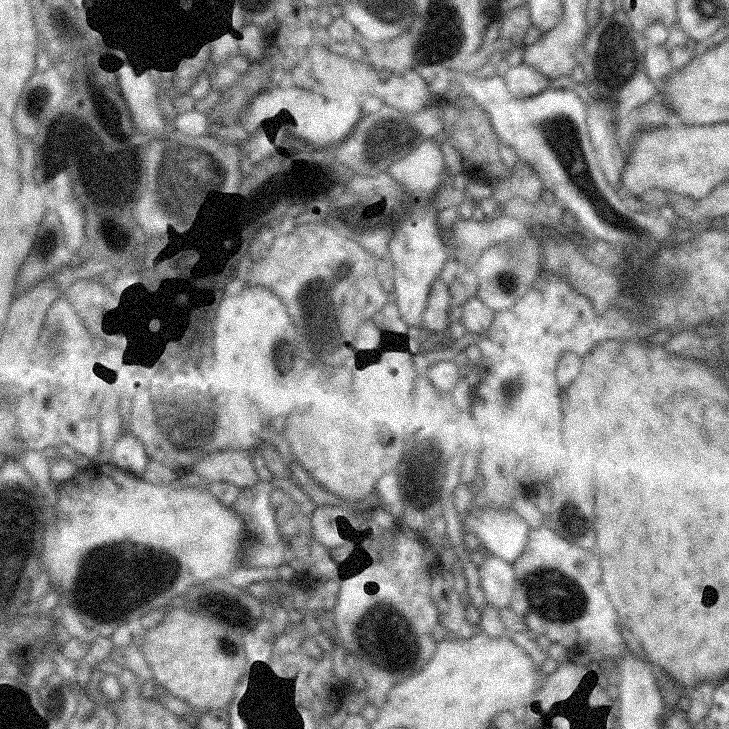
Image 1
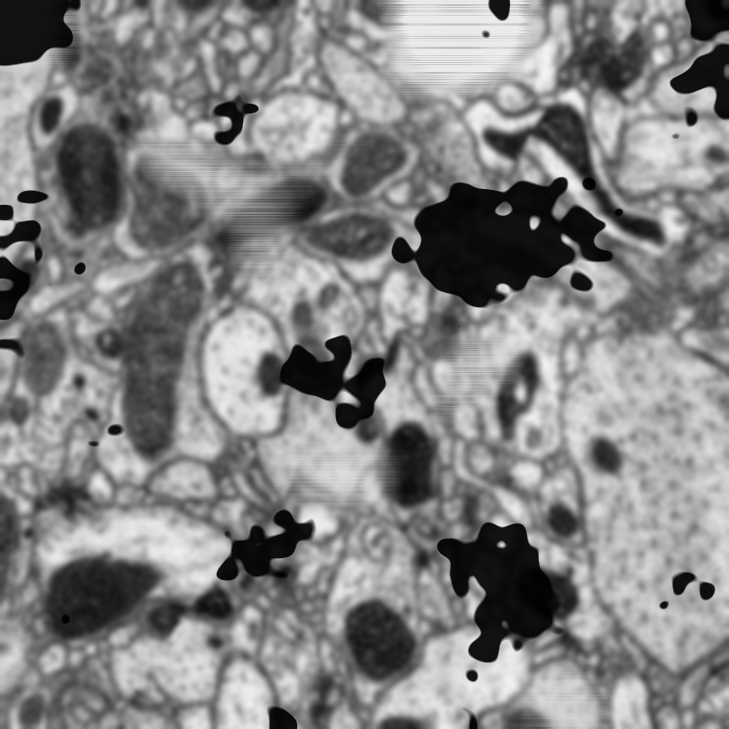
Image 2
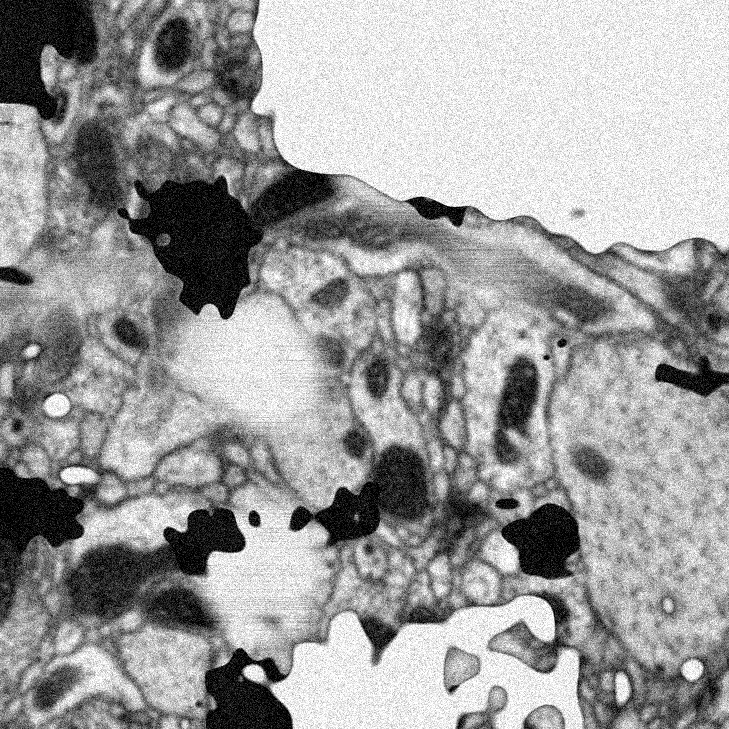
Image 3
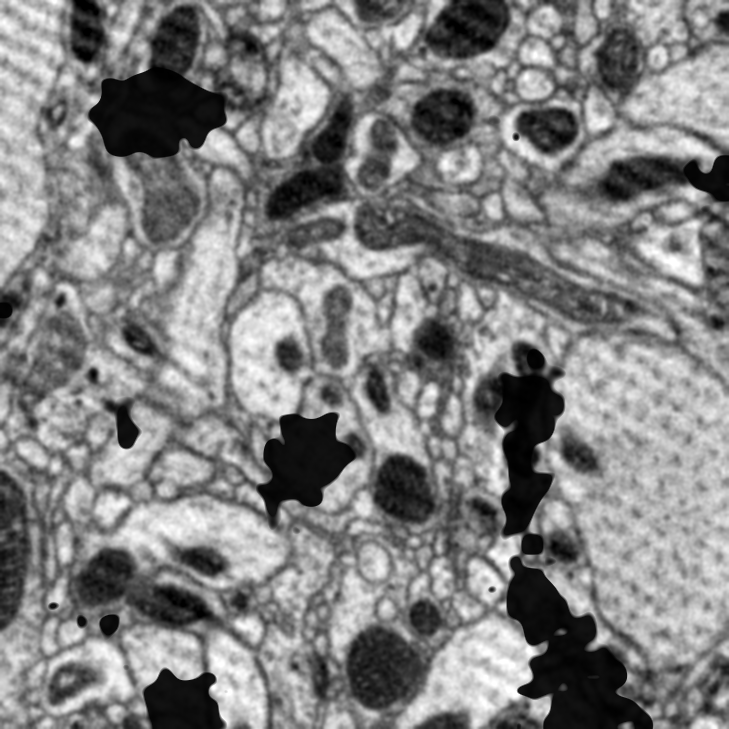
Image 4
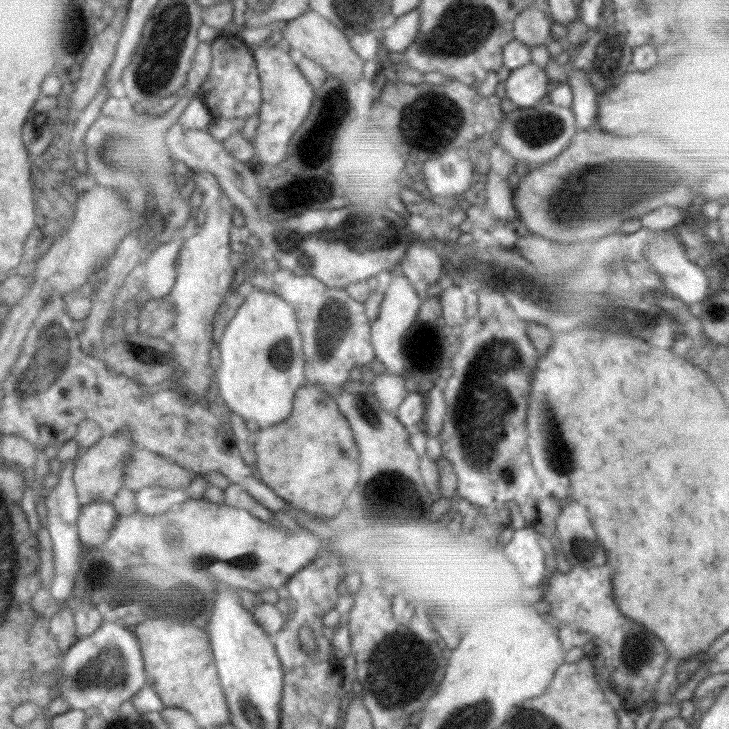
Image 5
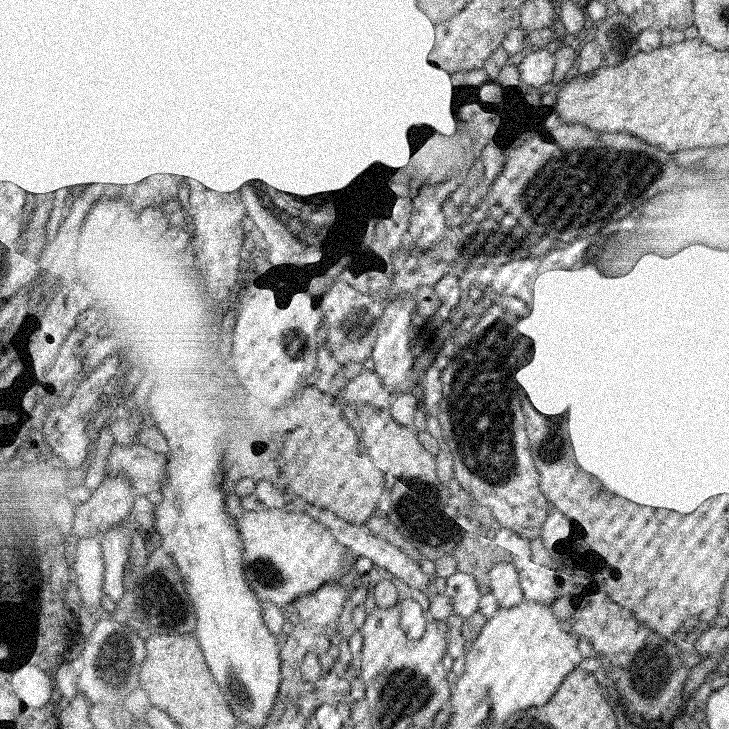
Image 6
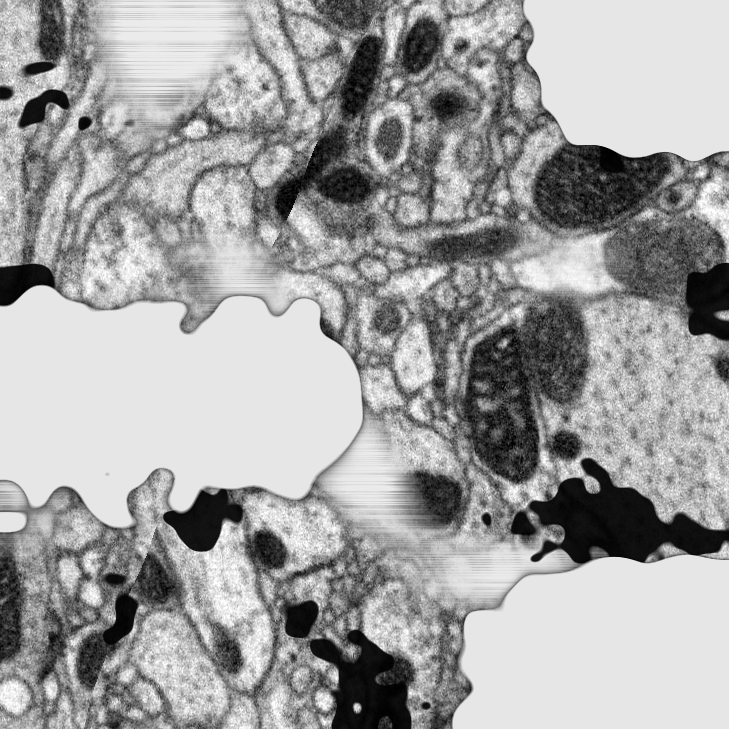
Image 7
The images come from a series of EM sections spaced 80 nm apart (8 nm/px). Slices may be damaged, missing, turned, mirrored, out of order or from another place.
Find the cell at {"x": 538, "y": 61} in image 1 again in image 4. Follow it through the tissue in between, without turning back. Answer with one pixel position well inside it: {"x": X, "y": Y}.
{"x": 534, "y": 52}

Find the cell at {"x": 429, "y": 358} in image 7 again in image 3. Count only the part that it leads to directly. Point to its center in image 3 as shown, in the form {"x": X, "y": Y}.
{"x": 407, "y": 314}

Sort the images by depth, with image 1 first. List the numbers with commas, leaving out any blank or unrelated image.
1, 2, 3, 4, 5, 6, 7

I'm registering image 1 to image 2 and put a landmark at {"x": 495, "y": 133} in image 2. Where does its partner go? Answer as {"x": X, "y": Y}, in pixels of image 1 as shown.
{"x": 513, "y": 113}

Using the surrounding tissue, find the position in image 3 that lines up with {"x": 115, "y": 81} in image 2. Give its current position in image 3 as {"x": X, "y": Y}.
{"x": 125, "y": 69}

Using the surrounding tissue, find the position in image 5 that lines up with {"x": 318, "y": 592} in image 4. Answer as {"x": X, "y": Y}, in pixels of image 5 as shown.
{"x": 332, "y": 588}

